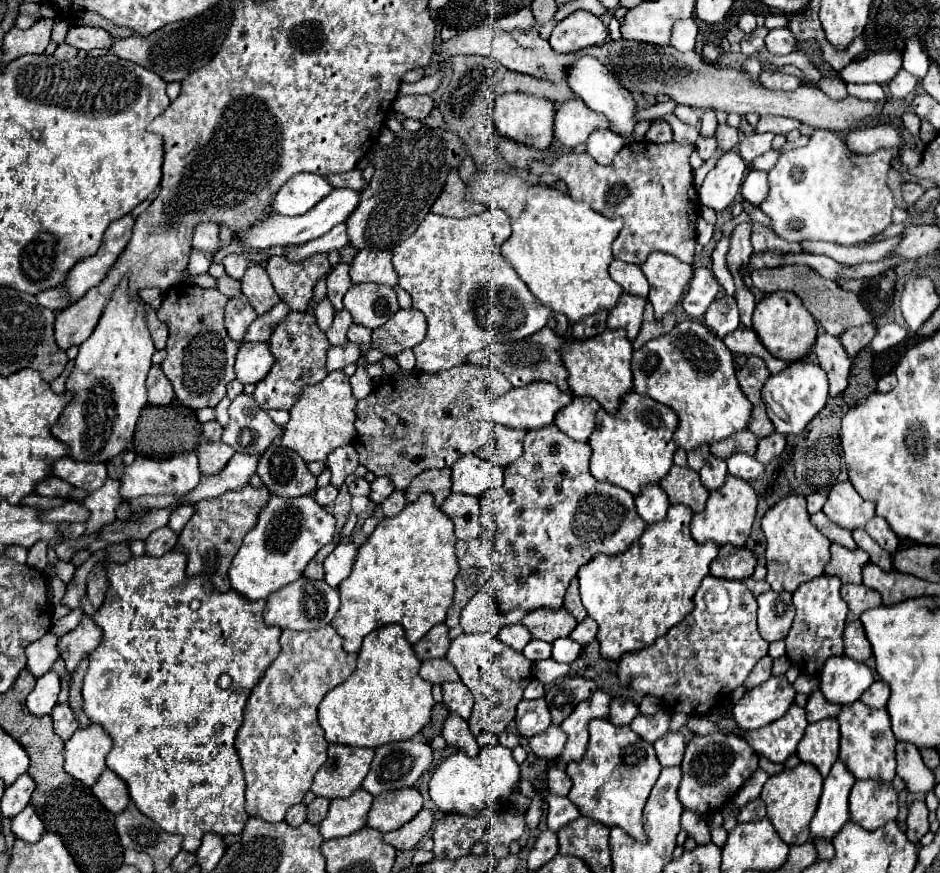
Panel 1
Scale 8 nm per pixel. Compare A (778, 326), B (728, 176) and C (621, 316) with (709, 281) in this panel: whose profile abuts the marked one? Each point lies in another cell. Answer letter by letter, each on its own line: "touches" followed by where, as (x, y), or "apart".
A: apart
B: apart
C: apart

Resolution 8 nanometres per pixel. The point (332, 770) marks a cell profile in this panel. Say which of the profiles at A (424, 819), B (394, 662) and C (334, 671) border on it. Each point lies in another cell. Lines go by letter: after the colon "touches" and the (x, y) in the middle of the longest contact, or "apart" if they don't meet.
A: apart
B: touches (351, 745)
C: touches (320, 767)

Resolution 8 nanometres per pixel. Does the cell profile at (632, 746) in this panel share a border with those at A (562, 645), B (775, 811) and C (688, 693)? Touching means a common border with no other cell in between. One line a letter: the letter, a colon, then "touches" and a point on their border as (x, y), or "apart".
A: apart
B: apart
C: apart

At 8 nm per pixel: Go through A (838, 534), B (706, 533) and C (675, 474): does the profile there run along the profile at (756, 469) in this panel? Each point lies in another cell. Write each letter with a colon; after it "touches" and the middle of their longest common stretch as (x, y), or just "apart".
A: apart
B: touches (738, 477)
C: apart

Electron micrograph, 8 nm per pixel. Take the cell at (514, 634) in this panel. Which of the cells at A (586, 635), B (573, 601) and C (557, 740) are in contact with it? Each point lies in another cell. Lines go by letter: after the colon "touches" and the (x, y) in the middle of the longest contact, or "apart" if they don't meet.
A: apart
B: apart
C: apart

